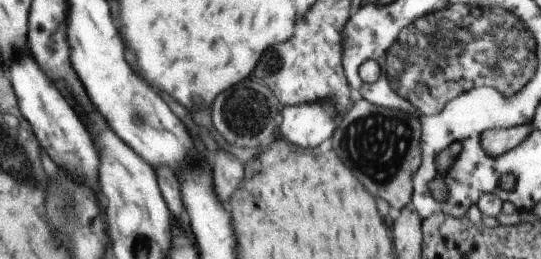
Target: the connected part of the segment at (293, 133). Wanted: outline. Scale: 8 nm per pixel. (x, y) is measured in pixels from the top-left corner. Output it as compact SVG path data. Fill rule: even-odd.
M331 101L289 105L282 110L282 116L277 134L303 148L315 148L331 138L340 118Z

